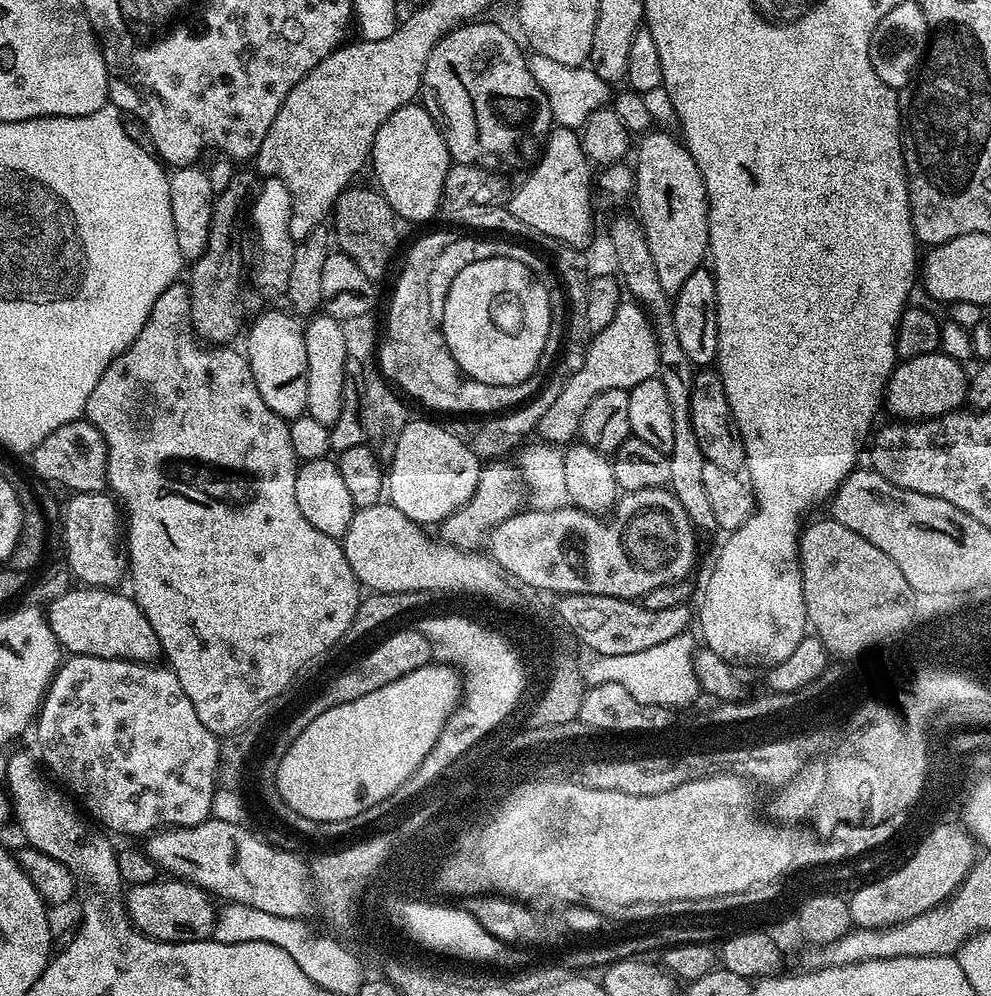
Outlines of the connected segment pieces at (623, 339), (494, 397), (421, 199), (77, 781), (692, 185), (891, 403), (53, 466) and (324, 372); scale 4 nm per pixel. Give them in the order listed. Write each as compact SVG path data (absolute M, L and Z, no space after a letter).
M628 298L614 310L614 318L610 318L610 326L591 337L584 355L582 366L566 382L562 394L550 405L550 410L542 414L538 436L541 441L557 446L567 445L577 439L582 414L586 414L586 406L590 406L593 398L598 398L602 390L618 390L638 386L638 382L657 379L660 370L660 355L656 331L644 313L644 309L635 300Z
M386 308L386 318L388 318L388 341L385 344L383 341L378 348L378 364L383 375L389 381L395 382L398 388L400 383L399 391L405 397L413 396L418 403L425 404L436 412L500 414L513 406L523 404L540 390L542 380L539 375L531 376L526 382L518 382L514 386L484 388L486 382L472 380L458 366L458 362L454 362L444 341L443 331L439 327L418 332L410 331L405 322L407 319L396 308Z
M416 102L404 104L398 110L394 110L394 114L390 114L390 118L386 118L386 122L382 122L372 143L370 157L370 168L376 171L376 180L380 183L376 183L378 191L401 221L409 220L412 224L420 224L423 220L430 219L436 211L441 211L446 174L454 163L452 155L448 152L444 133L437 117L435 115L432 117L426 109L419 108L418 105L419 103Z
M69 655L57 668L56 677L52 679L52 685L48 687L44 702L40 705L40 714L34 721L34 733L36 732L36 740L40 743L39 759L43 761L46 768L46 763L48 763L49 770L61 780L59 783L79 801L83 811L97 825L103 826L109 833L117 832L120 836L141 836L141 838L144 838L151 833L159 832L161 828L198 826L212 815L212 799L218 789L217 772L220 764L221 741L216 733L206 730L206 726L202 726L202 721L194 711L194 702L190 702L190 698L186 698L186 690L182 690L182 682L178 682L178 678L174 675L172 669L167 666L159 668L160 666L156 662Z
M649 130L643 133L635 145L634 197L636 196L637 202L640 203L638 219L644 227L646 242L650 246L650 258L654 258L654 266L658 270L658 282L662 282L664 292L675 294L682 282L686 282L686 278L690 278L694 270L701 268L709 255L708 195L702 174L683 143L675 135L672 137L668 132L656 131Z
M931 352L930 354L922 354L918 358L910 358L909 360L901 359L893 368L890 378L888 379L888 387L884 390L883 403L888 408L889 417L895 418L900 422L911 422L914 420L929 420L935 416L945 416L948 412L955 412L967 401L968 398L968 382L969 373L964 373L965 365L959 360L950 358L945 352Z
M86 418L75 420L66 426L58 426L54 434L42 438L42 442L30 454L30 460L41 481L72 488L68 490L73 493L104 492L108 483L106 474L108 447L100 431Z
M316 314L303 325L303 329L306 342L306 415L330 426L338 422L344 401L343 386L349 360L344 326L333 316Z

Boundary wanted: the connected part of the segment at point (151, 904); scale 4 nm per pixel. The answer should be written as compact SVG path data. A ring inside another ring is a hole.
M179 878L133 885L125 895L130 921L144 936L171 944L209 939L215 931L216 908L206 892Z

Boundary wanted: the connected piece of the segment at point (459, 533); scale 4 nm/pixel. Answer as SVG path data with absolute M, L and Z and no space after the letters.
M485 463L480 469L478 486L474 490L470 502L466 502L457 512L440 521L438 525L439 539L443 543L449 544L451 548L483 549L492 531L502 522L506 522L506 518L515 516L525 507L525 504L526 481L516 468L515 463Z

